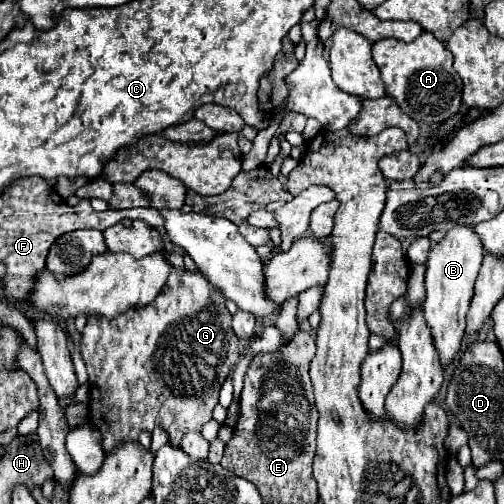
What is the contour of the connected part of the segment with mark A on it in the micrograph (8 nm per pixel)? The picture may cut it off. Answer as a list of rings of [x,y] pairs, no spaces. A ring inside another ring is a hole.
[[[423,32],[417,40],[405,44],[385,38],[373,44],[373,60],[381,70],[387,94],[397,102],[401,112],[419,124],[441,126],[461,110],[461,78],[453,68],[453,56],[431,32]]]

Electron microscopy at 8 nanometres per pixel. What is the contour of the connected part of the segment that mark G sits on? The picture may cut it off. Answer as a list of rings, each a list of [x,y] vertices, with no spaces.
[[[177,268],[171,270],[167,284],[151,304],[129,308],[113,320],[87,316],[87,324],[81,332],[81,354],[91,384],[87,420],[101,432],[105,454],[113,452],[119,442],[137,440],[139,432],[151,432],[155,426],[161,426],[169,434],[173,446],[181,442],[181,436],[187,430],[199,432],[201,426],[211,420],[221,384],[239,360],[237,336],[231,330],[231,314],[225,308],[223,292],[209,284],[199,272],[191,274]]]

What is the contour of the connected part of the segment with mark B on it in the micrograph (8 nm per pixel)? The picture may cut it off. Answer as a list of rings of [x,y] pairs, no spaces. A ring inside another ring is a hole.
[[[459,224],[459,228],[451,228],[445,238],[431,248],[427,258],[427,274],[425,288],[427,298],[423,302],[425,318],[431,326],[435,346],[441,356],[441,364],[447,366],[455,354],[461,350],[461,340],[465,332],[465,316],[473,298],[473,284],[477,272],[481,268],[485,250],[479,236],[473,230],[473,224]]]

